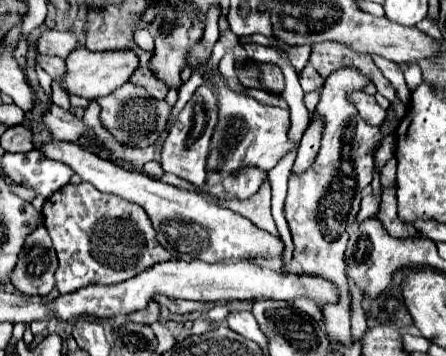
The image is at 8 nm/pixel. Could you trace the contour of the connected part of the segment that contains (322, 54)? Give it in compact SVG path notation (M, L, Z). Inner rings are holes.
M318 42L312 46L312 54L309 58L310 64L320 72L322 78L326 78L330 72L342 68L342 66L356 66L363 74L370 76L376 90L387 98L395 110L397 117L402 119L407 111L390 82L382 76L382 72L376 68L372 58L368 54L358 54L346 44L338 42Z

